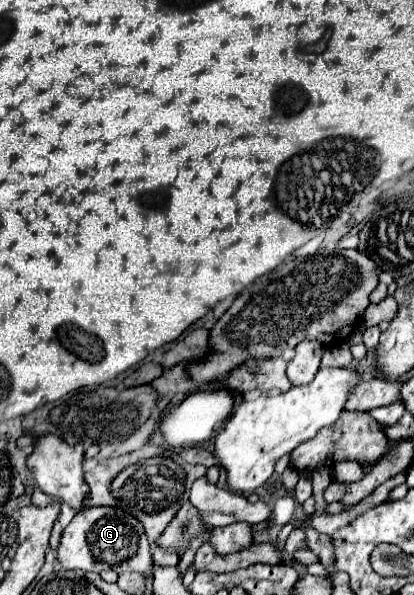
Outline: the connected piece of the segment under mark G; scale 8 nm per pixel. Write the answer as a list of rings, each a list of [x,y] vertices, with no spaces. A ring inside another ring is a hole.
[[[88,507],[68,523],[62,533],[56,557],[64,569],[80,569],[100,573],[108,569],[108,561],[120,561],[120,571],[140,571],[144,575],[152,569],[152,553],[148,549],[148,539],[144,537],[144,527],[134,521],[130,513],[112,507]]]

